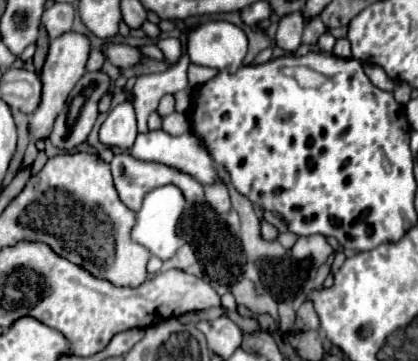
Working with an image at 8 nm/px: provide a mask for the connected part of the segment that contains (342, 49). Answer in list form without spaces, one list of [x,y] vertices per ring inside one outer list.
[[[339,39],[339,41],[336,41],[331,53],[333,53],[335,57],[343,57],[343,59],[351,59],[351,57],[353,57],[353,55],[351,55],[351,45],[349,45],[347,39]]]

